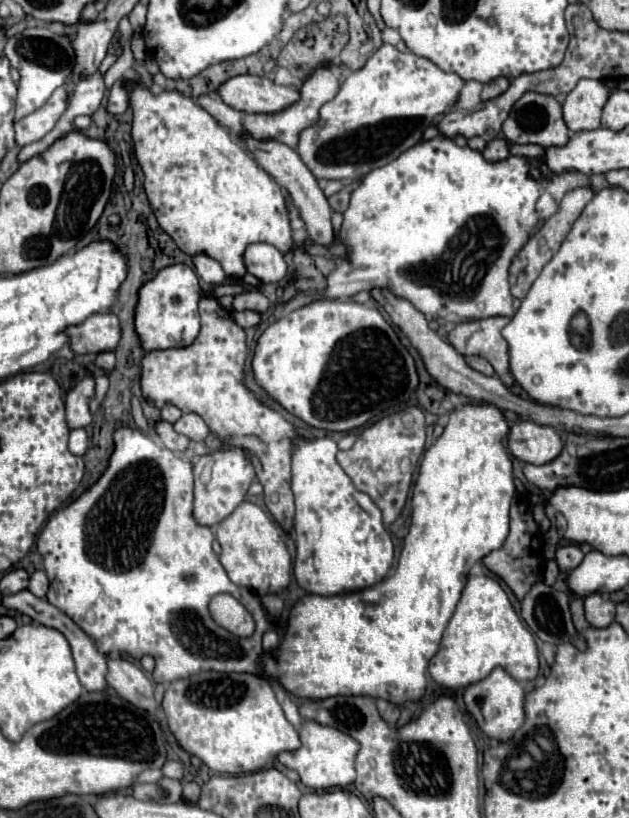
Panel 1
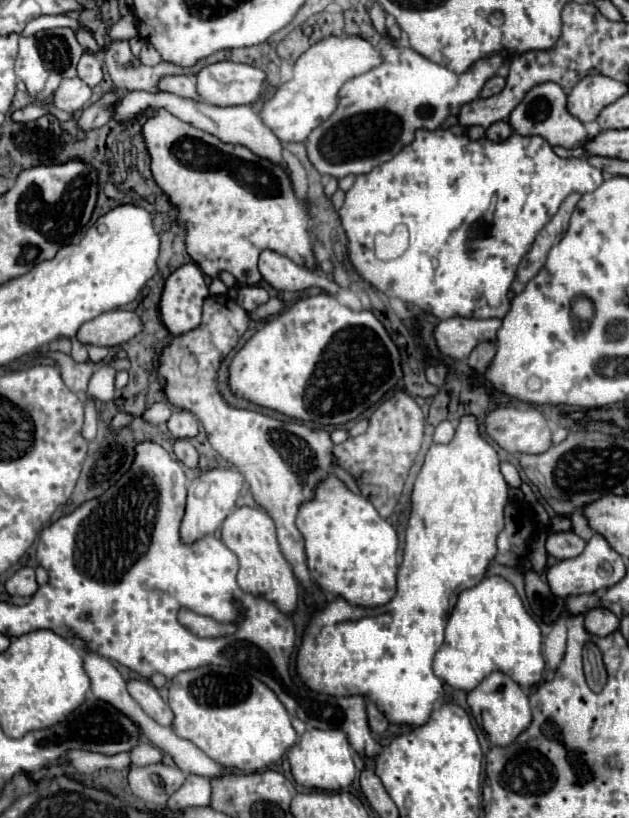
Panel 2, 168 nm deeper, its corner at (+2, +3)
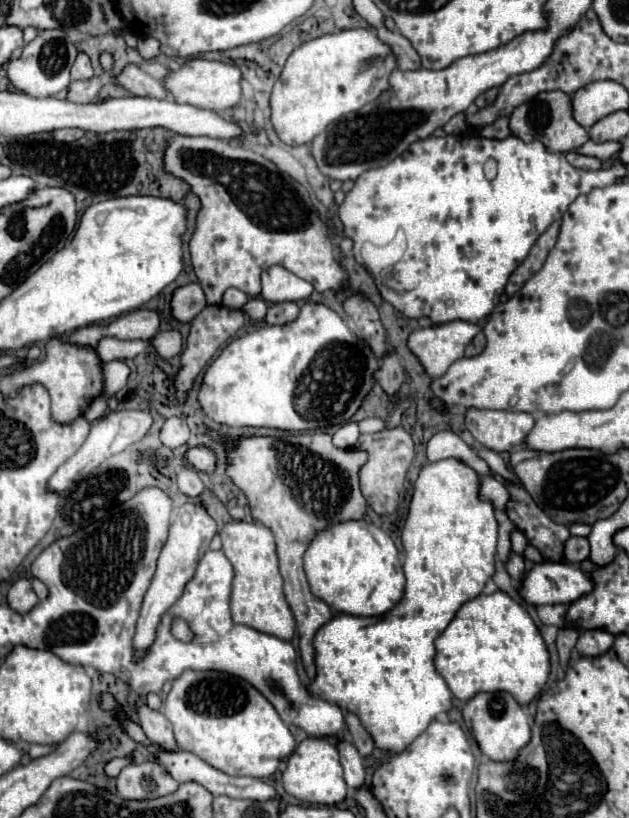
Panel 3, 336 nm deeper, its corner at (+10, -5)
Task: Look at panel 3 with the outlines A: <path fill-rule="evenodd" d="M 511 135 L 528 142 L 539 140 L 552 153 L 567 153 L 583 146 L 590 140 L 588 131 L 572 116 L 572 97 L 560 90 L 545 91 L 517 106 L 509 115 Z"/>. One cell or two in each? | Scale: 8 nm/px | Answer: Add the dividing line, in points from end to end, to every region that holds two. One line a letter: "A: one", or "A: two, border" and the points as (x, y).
A: one

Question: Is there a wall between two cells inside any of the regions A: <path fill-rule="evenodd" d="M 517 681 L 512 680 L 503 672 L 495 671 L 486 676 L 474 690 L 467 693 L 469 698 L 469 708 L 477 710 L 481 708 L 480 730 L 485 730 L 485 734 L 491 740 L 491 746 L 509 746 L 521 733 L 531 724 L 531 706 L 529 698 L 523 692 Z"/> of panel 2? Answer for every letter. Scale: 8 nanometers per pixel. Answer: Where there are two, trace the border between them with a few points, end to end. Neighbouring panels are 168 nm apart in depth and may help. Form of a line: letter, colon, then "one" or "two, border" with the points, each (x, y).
A: one

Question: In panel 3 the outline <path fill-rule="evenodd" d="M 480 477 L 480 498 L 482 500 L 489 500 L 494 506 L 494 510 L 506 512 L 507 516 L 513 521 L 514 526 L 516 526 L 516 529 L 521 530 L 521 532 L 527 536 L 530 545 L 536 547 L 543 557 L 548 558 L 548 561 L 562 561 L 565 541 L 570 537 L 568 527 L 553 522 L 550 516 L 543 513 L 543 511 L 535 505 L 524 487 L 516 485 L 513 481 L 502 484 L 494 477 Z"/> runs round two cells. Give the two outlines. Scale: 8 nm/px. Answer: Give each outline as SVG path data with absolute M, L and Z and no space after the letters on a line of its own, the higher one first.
M481 477L481 491L480 498L482 500L489 500L494 506L494 510L506 512L507 504L511 500L509 489L505 484L498 482L494 477Z
M513 481L506 482L505 485L511 495L506 513L516 529L521 530L530 545L536 547L548 561L562 561L565 541L570 537L568 527L553 522L550 516L543 513L524 487Z

